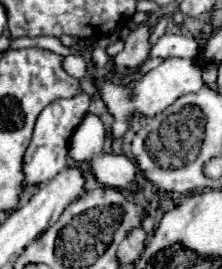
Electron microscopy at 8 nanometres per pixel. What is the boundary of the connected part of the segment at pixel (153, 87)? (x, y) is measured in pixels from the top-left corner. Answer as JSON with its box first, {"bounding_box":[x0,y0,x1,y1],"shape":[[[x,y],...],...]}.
{"bounding_box":[100,58,202,138],"shape":[[[166,58],[160,66],[156,66],[154,70],[150,70],[148,74],[144,74],[136,86],[132,90],[122,88],[122,86],[114,86],[110,82],[100,84],[100,92],[102,98],[110,110],[110,114],[114,116],[114,124],[112,124],[112,134],[116,138],[122,138],[126,128],[128,128],[128,116],[132,112],[140,112],[146,116],[154,116],[160,114],[166,106],[170,106],[176,98],[190,94],[190,92],[198,92],[202,88],[202,76],[200,76],[200,64],[196,58]]]}

